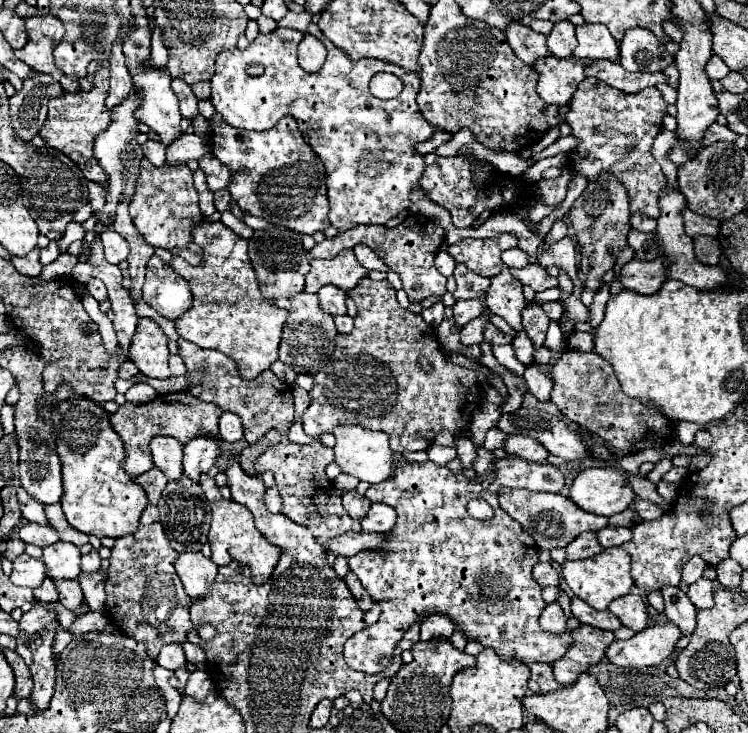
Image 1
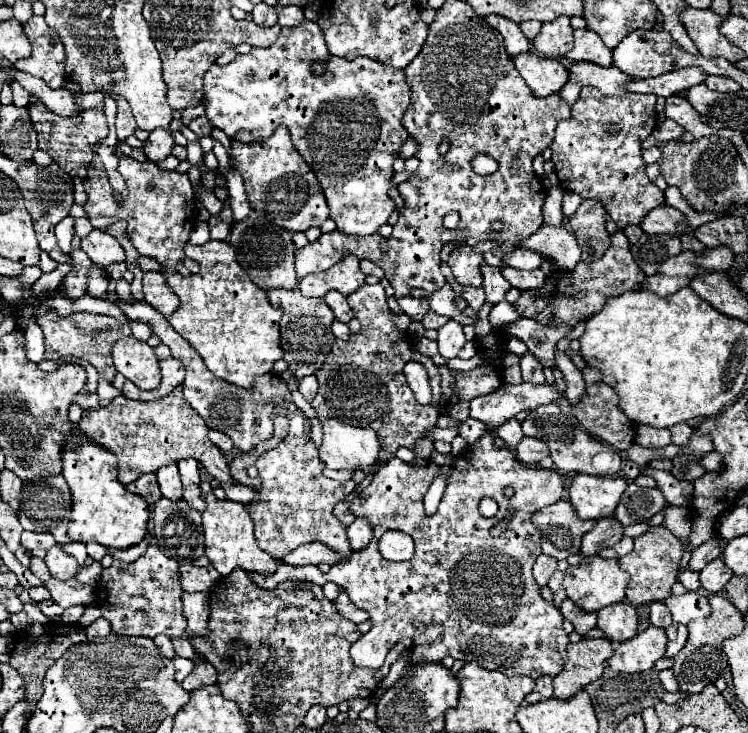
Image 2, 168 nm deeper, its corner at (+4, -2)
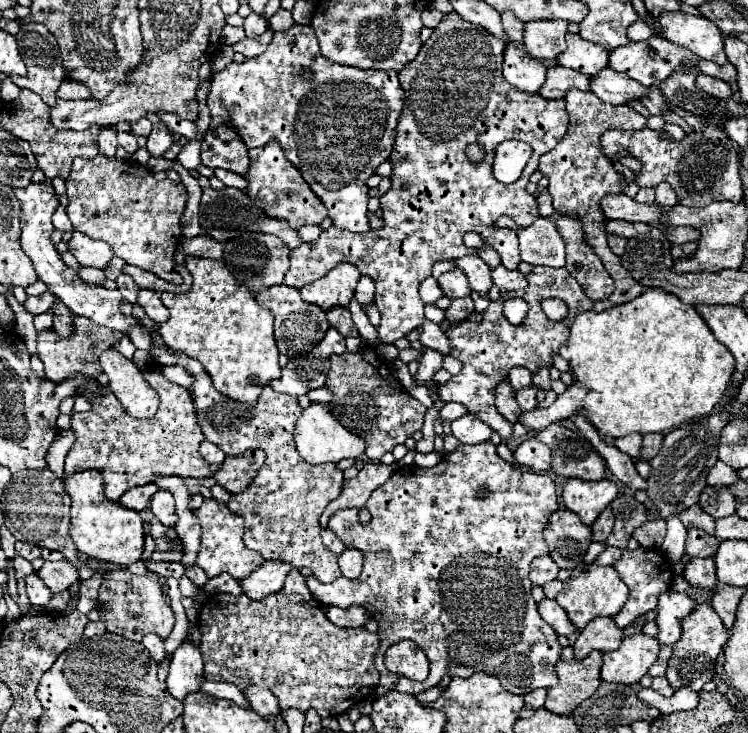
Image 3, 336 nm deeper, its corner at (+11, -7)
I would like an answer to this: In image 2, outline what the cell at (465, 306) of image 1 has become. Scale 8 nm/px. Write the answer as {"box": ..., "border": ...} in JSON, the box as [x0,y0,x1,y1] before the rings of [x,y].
{"box":[439,319,465,359],"border":[[[449,319],[441,329],[439,329],[439,353],[447,359],[457,357],[457,353],[461,351],[461,347],[465,345],[465,333],[463,333],[463,325]]]}

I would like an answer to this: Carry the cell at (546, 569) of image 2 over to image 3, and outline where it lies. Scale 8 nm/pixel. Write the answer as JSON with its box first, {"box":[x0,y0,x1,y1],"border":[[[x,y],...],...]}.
{"box":[530,556,560,586],"border":[[[540,556],[540,558],[534,558],[534,562],[532,562],[530,580],[534,584],[544,586],[548,580],[554,580],[558,576],[558,572],[560,572],[560,568],[556,566],[556,562],[550,556]]]}

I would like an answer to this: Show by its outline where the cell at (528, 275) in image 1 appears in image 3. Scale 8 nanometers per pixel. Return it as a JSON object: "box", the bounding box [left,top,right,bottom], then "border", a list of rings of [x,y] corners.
{"box":[492,264,526,290],"border":[[[502,264],[492,270],[492,280],[500,290],[520,290],[526,288],[526,276],[520,270],[508,270]]]}

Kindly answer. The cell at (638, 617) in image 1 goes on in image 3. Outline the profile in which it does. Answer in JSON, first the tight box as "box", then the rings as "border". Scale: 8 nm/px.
{"box":[574,618,622,660],"border":[[[596,618],[592,620],[574,642],[574,658],[584,660],[592,650],[616,650],[622,642],[622,630],[614,624],[612,618]]]}

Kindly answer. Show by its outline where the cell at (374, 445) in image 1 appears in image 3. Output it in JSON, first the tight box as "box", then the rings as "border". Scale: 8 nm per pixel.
{"box":[294,402,366,464],"border":[[[312,402],[298,418],[296,428],[294,428],[294,440],[296,440],[296,450],[298,454],[308,462],[308,464],[326,464],[326,462],[340,462],[342,458],[358,458],[364,454],[366,442],[348,432],[330,412],[328,404],[316,404]]]}

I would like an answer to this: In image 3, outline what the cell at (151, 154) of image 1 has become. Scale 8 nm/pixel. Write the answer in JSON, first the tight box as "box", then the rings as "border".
{"box":[146,124,172,156],"border":[[[154,124],[150,136],[148,136],[148,144],[146,150],[150,152],[150,156],[162,156],[170,146],[172,146],[172,134],[164,124]]]}

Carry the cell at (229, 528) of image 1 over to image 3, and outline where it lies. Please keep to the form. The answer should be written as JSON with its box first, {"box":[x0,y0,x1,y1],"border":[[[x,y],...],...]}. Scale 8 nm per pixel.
{"box":[194,498,264,580],"border":[[[213,498],[204,500],[202,506],[194,510],[194,514],[202,526],[202,548],[200,548],[196,564],[206,572],[208,578],[228,572],[232,578],[242,580],[244,576],[250,576],[250,572],[254,572],[260,564],[264,564],[264,558],[260,558],[256,552],[248,550],[242,542],[242,536],[244,536],[242,516],[234,516],[226,506],[218,504]]]}

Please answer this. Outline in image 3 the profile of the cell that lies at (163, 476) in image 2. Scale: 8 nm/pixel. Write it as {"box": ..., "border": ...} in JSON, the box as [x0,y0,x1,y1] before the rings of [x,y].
{"box":[150,490,176,528],"border":[[[158,490],[154,496],[152,496],[152,504],[150,504],[150,510],[152,514],[168,528],[174,528],[176,526],[176,512],[174,512],[174,496],[168,492],[168,490]]]}

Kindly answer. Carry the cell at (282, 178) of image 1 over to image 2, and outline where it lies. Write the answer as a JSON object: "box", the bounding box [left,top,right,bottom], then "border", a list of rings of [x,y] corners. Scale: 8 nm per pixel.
{"box":[231,127,329,231],"border":[[[277,127],[275,133],[263,141],[237,143],[235,139],[231,143],[231,159],[235,169],[243,175],[251,207],[265,215],[265,219],[271,219],[271,223],[287,231],[307,231],[309,227],[319,227],[329,217],[323,189],[315,173],[293,147],[287,127]]]}

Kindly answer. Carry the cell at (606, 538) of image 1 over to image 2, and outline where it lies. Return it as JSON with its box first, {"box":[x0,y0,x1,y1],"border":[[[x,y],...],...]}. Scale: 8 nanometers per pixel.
{"box":[599,537,633,559],"border":[[[623,537],[623,539],[621,539],[619,543],[615,543],[613,547],[607,547],[607,549],[603,549],[603,551],[599,551],[599,555],[601,555],[601,557],[615,557],[615,559],[619,559],[619,557],[627,555],[631,549],[633,549],[633,539],[631,539],[631,537]]]}

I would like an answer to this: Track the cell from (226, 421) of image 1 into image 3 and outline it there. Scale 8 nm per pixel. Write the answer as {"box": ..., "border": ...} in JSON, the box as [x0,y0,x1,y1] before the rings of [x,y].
{"box":[200,440,226,466],"border":[[[204,440],[204,442],[200,444],[200,456],[202,456],[208,464],[212,464],[212,466],[220,466],[220,464],[224,462],[224,458],[226,458],[226,454],[224,454],[216,444],[212,444],[212,442],[208,442],[208,440]]]}

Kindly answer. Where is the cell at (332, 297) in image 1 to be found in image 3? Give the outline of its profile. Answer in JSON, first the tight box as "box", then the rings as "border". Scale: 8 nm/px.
{"box":[326,308,358,338],"border":[[[332,308],[326,316],[328,316],[330,326],[334,326],[342,336],[358,338],[358,328],[354,326],[354,322],[350,318],[350,310],[348,308]]]}

